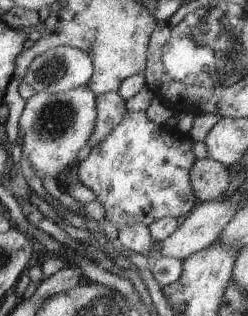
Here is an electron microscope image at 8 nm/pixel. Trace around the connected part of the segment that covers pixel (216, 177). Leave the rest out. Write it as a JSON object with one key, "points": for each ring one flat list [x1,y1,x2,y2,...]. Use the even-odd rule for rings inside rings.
{"points":[[210,157,196,159,190,172,190,183,198,203,220,199,228,189,229,168]]}

